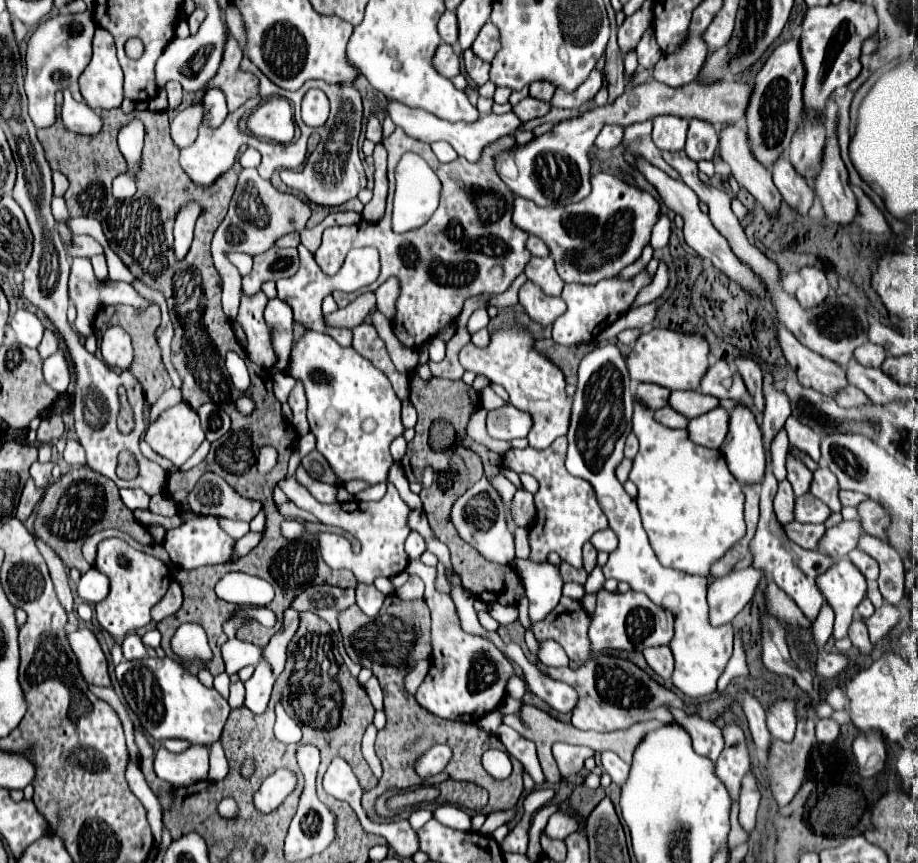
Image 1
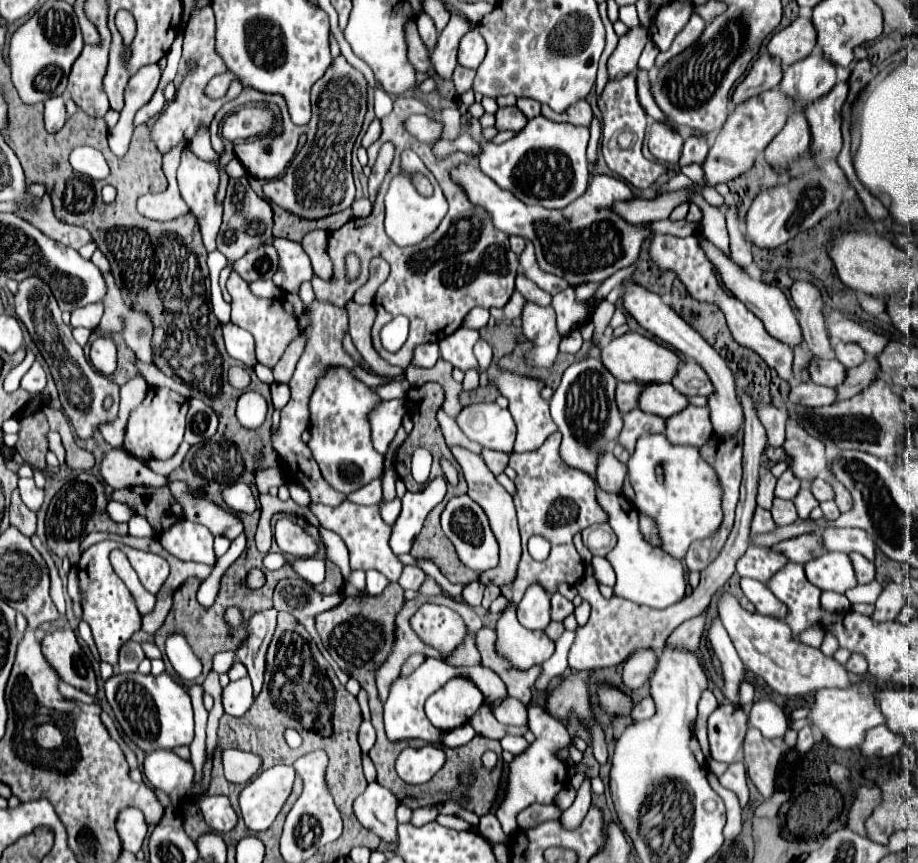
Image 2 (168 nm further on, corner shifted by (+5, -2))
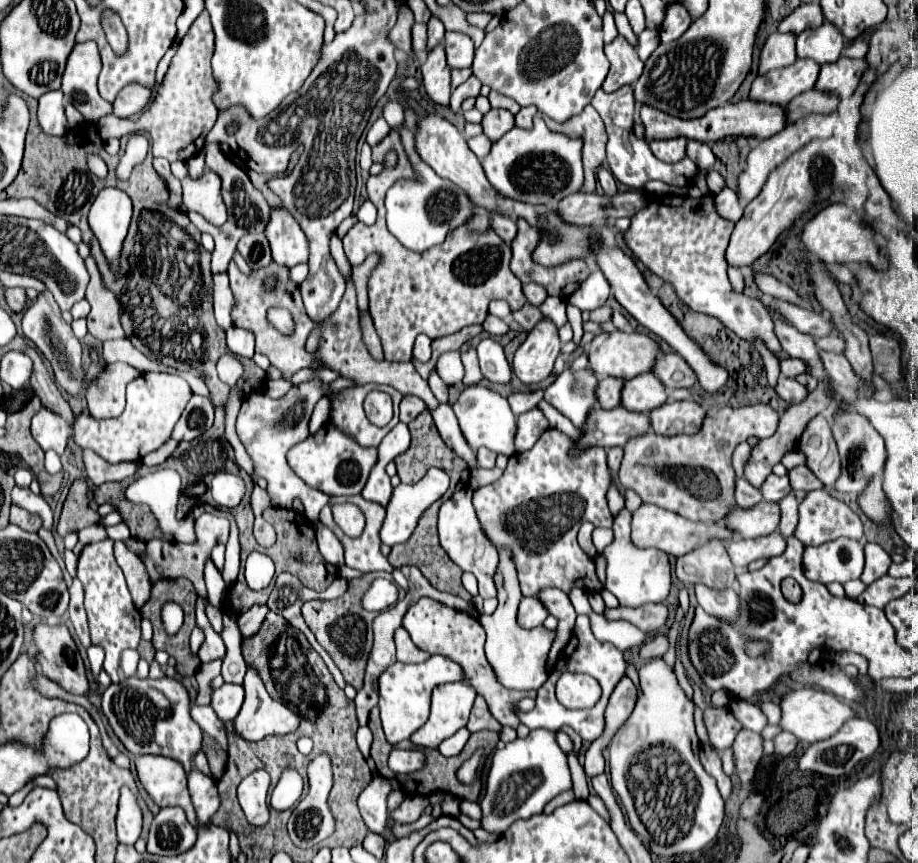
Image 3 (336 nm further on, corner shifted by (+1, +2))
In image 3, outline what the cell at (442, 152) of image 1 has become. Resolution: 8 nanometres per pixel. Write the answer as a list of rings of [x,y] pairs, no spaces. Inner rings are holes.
[[[477,135],[477,137],[467,139],[467,145],[469,145],[469,149],[471,149],[479,159],[483,159],[483,157],[489,153],[489,149],[491,149],[493,143],[491,143],[485,135]]]

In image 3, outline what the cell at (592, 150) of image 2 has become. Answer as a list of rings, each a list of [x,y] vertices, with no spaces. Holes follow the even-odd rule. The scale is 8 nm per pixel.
[[[599,167],[599,171],[597,171],[597,179],[599,179],[599,183],[601,183],[601,187],[603,187],[603,191],[605,191],[607,197],[613,197],[613,195],[617,193],[615,177],[613,177],[613,173],[609,173],[609,169]]]

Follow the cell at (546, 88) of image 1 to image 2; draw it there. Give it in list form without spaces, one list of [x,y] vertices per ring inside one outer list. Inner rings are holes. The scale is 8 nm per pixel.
[[[521,97],[521,99],[517,99],[517,107],[519,107],[519,111],[521,111],[527,119],[533,119],[533,117],[541,115],[541,103],[539,103],[539,101]]]

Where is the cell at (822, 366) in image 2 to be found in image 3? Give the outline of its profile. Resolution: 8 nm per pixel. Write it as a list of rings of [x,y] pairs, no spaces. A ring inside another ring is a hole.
[[[785,359],[781,361],[781,373],[787,375],[787,377],[797,377],[801,373],[807,373],[805,369],[805,361],[797,361],[797,359]]]

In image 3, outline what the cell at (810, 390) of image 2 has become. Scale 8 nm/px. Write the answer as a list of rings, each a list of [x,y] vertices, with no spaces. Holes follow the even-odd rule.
[[[779,377],[779,383],[777,383],[777,395],[779,395],[781,399],[785,399],[787,403],[797,405],[797,403],[801,403],[801,401],[809,395],[809,391],[807,391],[807,387],[803,387],[801,383],[797,383],[795,379]]]

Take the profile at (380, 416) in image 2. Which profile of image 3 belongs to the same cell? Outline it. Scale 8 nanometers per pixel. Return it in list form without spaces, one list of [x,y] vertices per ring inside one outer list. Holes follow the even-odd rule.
[[[361,385],[361,387],[353,387],[353,389],[343,389],[337,397],[333,397],[331,401],[331,421],[339,427],[345,429],[345,433],[349,433],[351,437],[355,437],[359,441],[359,445],[363,447],[379,447],[381,439],[399,423],[399,403],[401,403],[401,393],[389,385]],[[371,391],[385,391],[393,397],[393,407],[395,407],[395,417],[391,419],[389,425],[385,427],[377,427],[373,423],[369,423],[369,419],[365,417],[364,401],[367,393]]]

